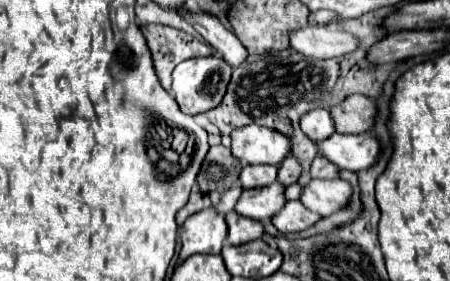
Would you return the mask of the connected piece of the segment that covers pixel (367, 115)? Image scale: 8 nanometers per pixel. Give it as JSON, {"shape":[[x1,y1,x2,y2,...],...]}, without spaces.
{"shape":[[352,94,328,110,330,110,330,116,334,120,336,132,362,134,362,132,368,132,372,128,376,106,370,98,360,96,360,94]]}

